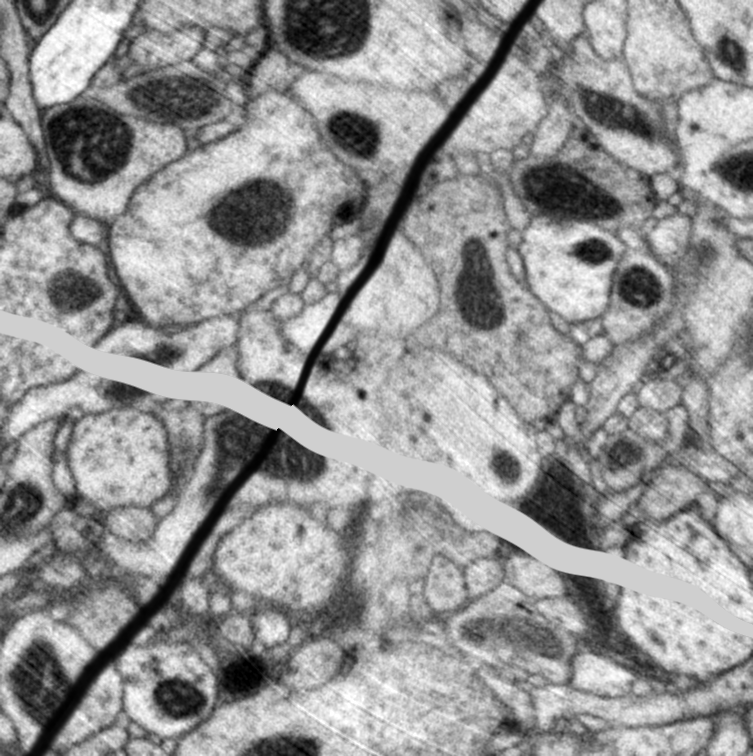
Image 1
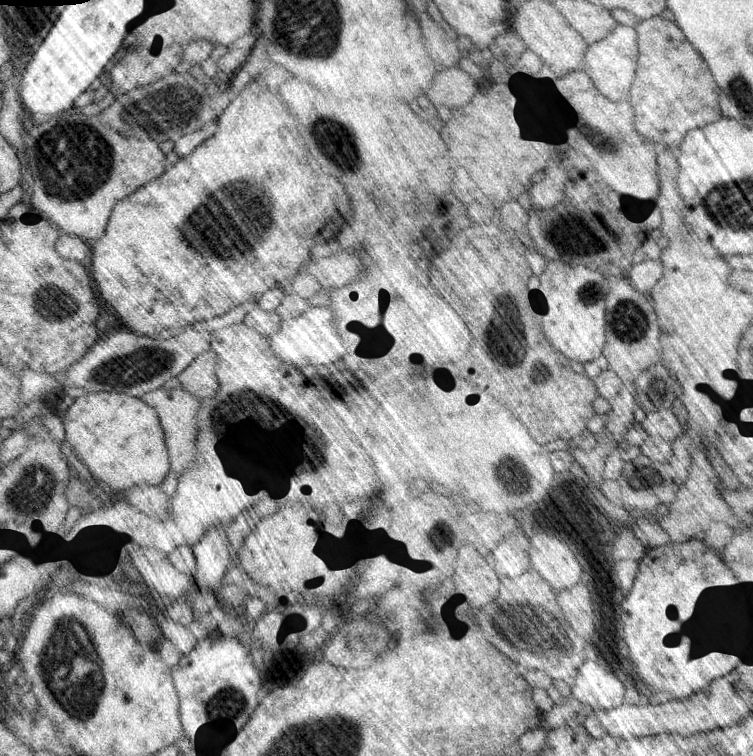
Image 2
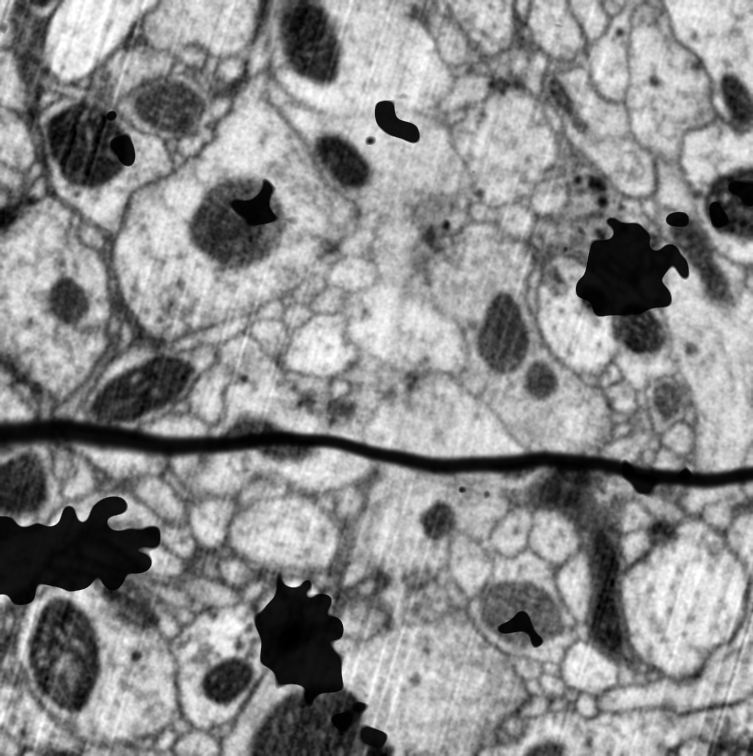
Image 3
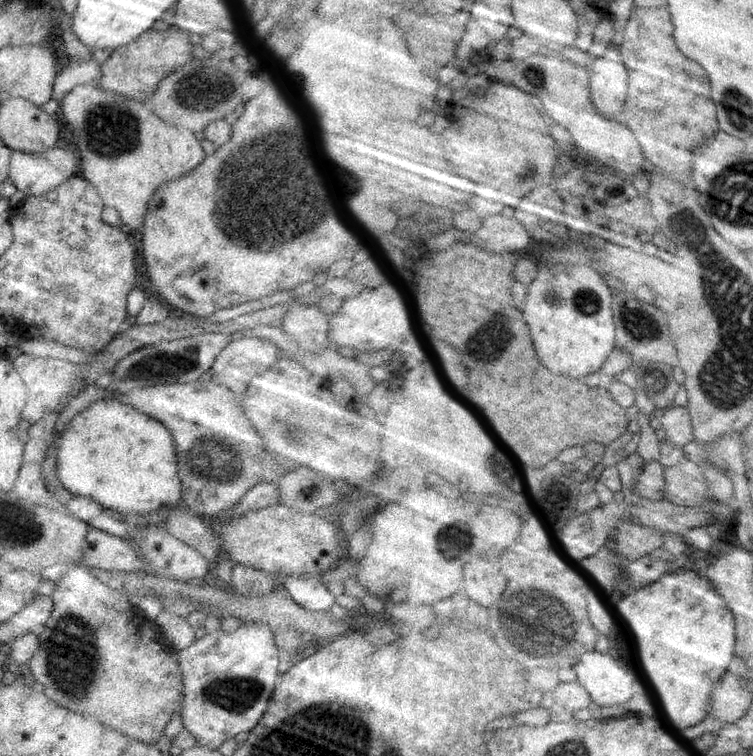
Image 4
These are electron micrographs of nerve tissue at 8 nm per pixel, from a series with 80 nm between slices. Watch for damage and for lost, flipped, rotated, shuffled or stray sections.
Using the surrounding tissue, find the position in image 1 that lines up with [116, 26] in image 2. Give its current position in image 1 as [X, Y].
[129, 11]

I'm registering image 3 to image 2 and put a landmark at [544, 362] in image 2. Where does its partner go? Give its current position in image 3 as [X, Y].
[544, 367]

